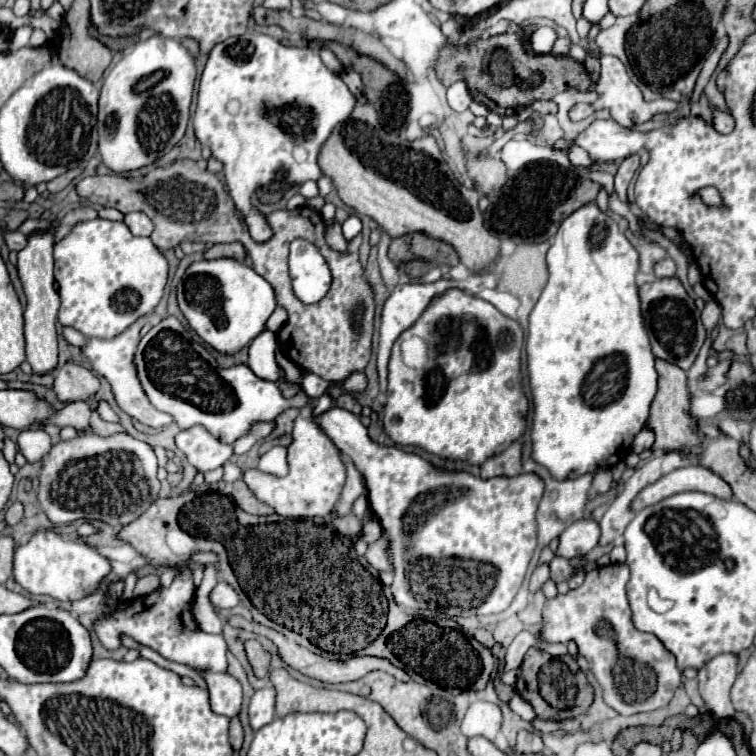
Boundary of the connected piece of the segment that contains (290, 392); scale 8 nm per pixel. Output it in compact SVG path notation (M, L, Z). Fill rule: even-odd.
M281 371L281 377L277 379L277 387L281 389L281 393L283 393L283 397L293 397L293 395L297 395L299 391L303 391L299 385L295 385L295 383L289 383L289 381L285 381L285 377L283 377L283 371Z

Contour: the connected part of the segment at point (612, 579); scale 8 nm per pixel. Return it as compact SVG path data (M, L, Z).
M613 563L607 567L597 567L585 575L583 585L569 589L567 593L557 593L553 599L547 599L543 607L543 637L545 643L563 643L575 641L579 653L591 663L591 671L603 689L603 701L621 715L633 715L641 711L655 711L665 707L675 689L681 685L681 669L675 663L675 655L665 649L665 645L653 635L635 629L631 621L631 607L627 601L625 585L629 581L629 567L625 563Z

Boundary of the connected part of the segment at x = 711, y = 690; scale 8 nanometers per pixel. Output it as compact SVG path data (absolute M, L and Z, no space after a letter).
M723 653L707 661L699 669L699 691L705 699L705 705L715 717L729 717L735 714L735 709L729 701L729 691L737 677L739 657L735 653Z

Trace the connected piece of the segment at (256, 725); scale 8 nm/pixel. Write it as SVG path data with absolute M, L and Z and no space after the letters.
M273 687L257 689L249 703L249 721L253 731L267 725L273 719L273 715L275 715L275 689Z

